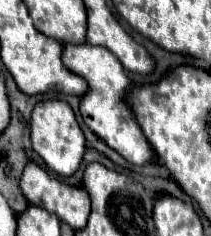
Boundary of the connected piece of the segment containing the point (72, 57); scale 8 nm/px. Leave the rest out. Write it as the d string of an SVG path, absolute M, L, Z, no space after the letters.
M83 42L83 44L65 44L61 60L71 72L75 72L75 74L79 74L81 78L87 80L89 88L81 96L79 110L81 110L83 122L91 128L91 132L95 132L111 148L115 148L119 154L123 154L129 162L133 162L137 166L147 164L151 160L153 152L151 152L151 146L145 140L141 128L137 126L131 110L123 102L123 96L129 88L129 78L127 78L123 66L119 64L119 60L111 54L111 50L107 50L103 46L91 46L87 42Z

